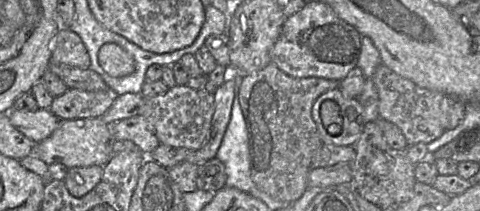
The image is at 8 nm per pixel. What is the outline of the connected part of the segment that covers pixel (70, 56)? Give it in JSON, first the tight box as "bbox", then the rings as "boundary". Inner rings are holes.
{"bbox":[51,28,90,69],"boundary":[[[61,28],[56,34],[52,45],[51,62],[80,69],[90,67],[90,57],[84,43],[69,28]]]}

